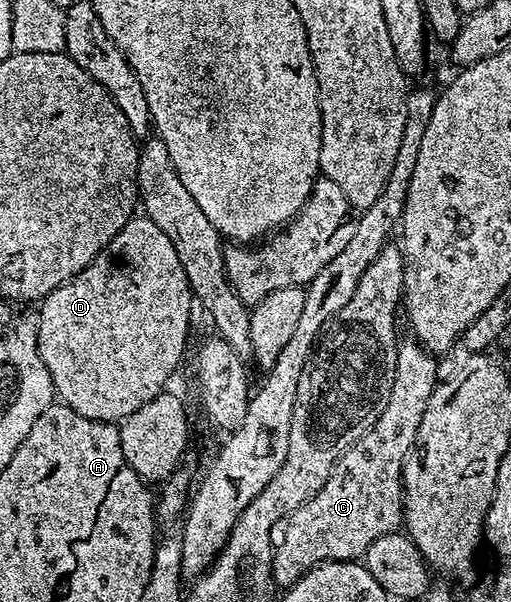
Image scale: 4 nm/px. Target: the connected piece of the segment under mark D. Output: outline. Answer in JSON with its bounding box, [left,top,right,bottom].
[37,214,193,422]

